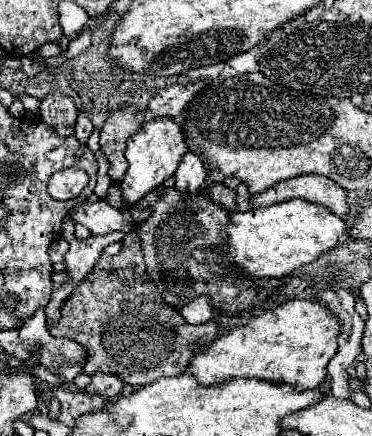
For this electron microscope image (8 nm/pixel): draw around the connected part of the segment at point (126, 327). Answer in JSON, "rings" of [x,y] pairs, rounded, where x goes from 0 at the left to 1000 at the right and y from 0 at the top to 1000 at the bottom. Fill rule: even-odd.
{"rings":[[[376,578],[371,592],[301,592],[274,587],[247,624],[204,656],[194,679],[183,679],[161,706],[161,734],[129,748],[140,771],[177,771],[231,794],[237,826],[226,839],[231,858],[258,853],[301,853],[317,858],[349,885],[392,885],[435,862],[484,862],[505,849],[505,830],[543,812],[586,771],[591,752],[575,734],[554,743],[505,743],[478,706],[462,706],[441,693],[435,674],[425,670],[419,651],[387,606],[387,583]]]}

